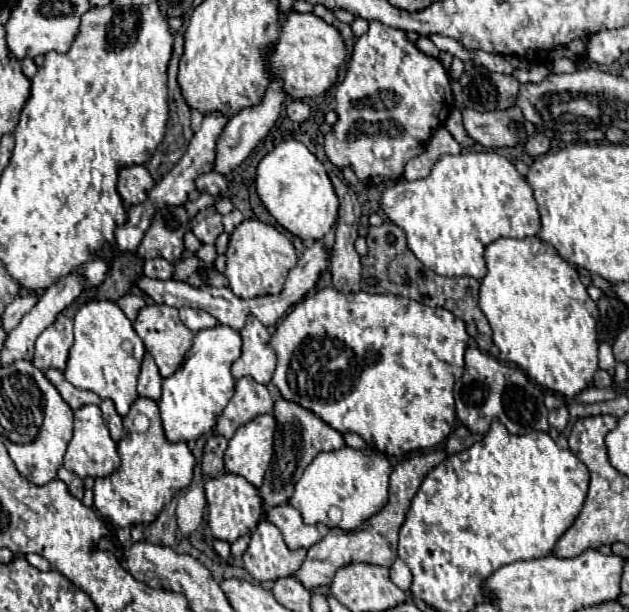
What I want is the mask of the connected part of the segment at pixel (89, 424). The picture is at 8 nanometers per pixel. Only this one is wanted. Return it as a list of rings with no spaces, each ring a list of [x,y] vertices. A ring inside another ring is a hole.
[[[84,405],[74,413],[74,437],[68,443],[68,451],[64,457],[64,467],[76,473],[80,479],[86,477],[108,477],[120,467],[120,457],[116,453],[116,443],[112,441],[108,427],[102,419],[102,411],[98,405]]]

